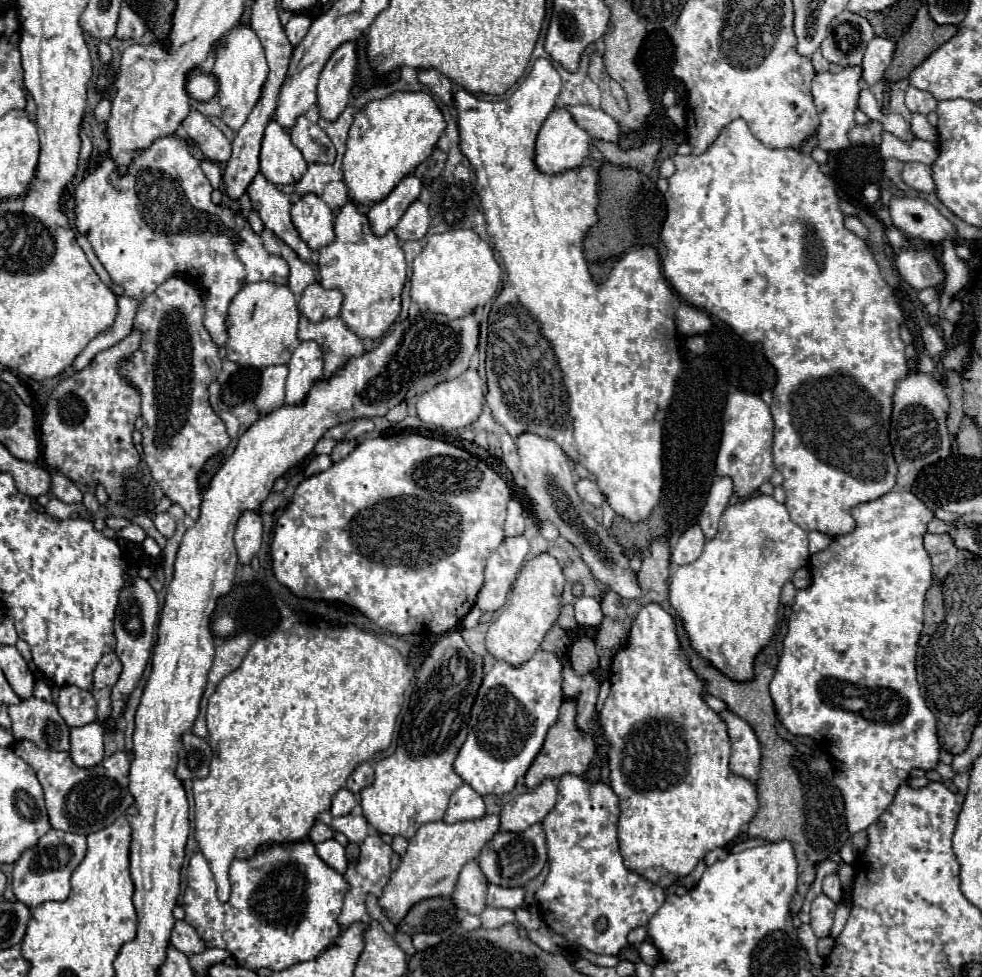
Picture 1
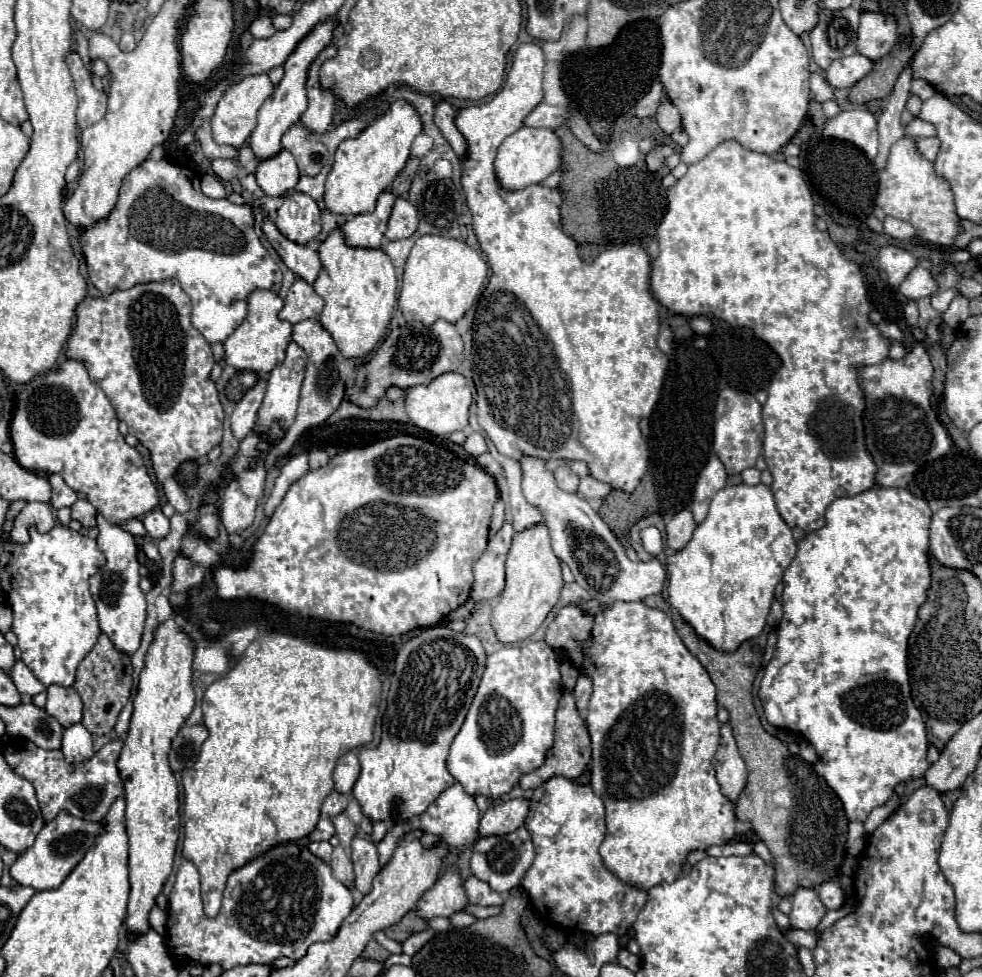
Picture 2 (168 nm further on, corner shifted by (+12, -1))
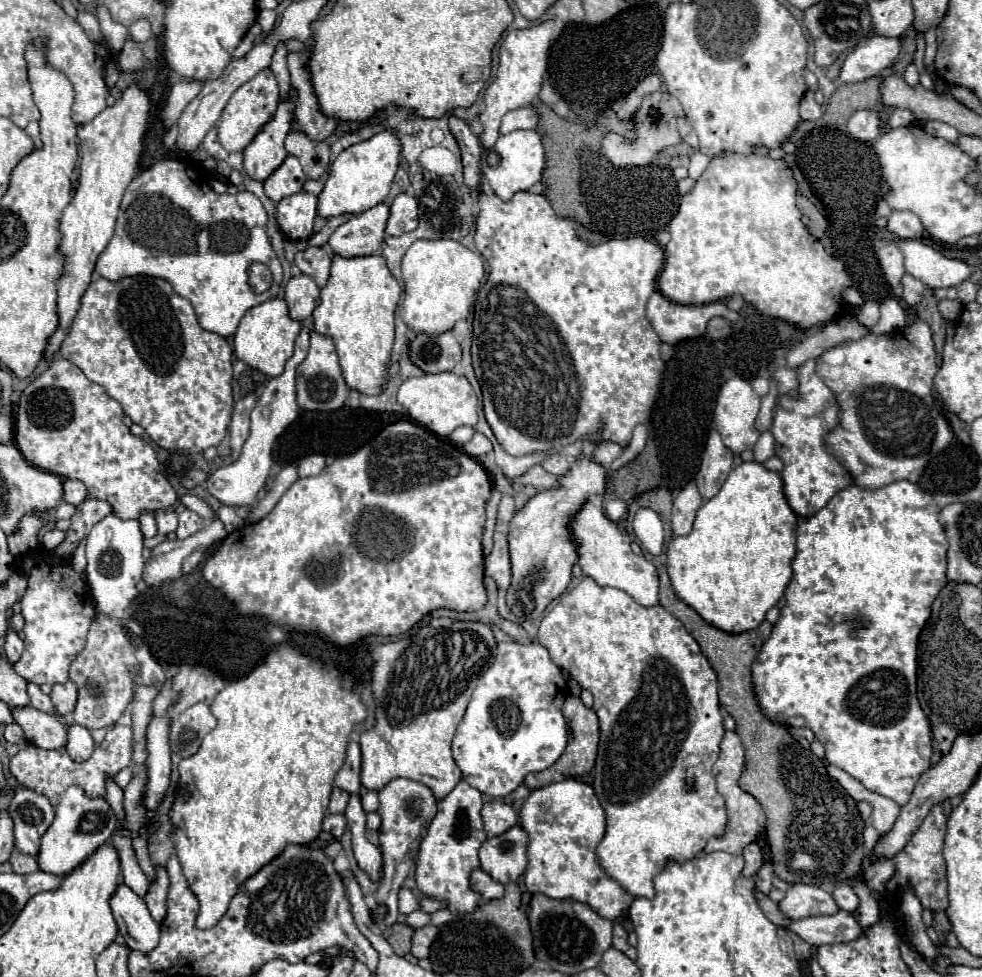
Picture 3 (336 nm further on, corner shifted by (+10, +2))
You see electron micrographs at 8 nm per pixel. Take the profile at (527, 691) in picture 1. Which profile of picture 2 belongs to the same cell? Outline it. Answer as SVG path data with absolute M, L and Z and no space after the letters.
M544 641L512 645L488 655L482 683L476 691L464 725L452 741L450 755L446 761L448 771L466 789L466 793L486 797L506 795L520 781L522 775L538 769L546 761L546 753L548 749L552 749L554 743L554 713L562 697L560 679L562 677L558 657L554 649L548 647Z

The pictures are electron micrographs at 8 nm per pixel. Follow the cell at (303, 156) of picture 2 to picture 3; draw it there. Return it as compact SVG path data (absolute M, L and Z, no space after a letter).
M292 130L286 136L286 152L296 156L306 178L322 178L330 164L330 148L326 142L312 142L304 132Z

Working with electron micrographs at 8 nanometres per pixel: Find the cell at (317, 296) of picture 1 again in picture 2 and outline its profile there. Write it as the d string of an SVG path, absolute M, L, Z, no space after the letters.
M296 279L288 291L288 297L284 299L284 307L278 317L294 325L304 319L316 319L322 307L324 307L324 301L322 297L316 295L314 287L308 285L304 279Z

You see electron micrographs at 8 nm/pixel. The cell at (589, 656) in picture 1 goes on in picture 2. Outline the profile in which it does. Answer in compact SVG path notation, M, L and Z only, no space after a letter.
M564 691L562 699L560 699L560 705L558 705L558 711L556 711L556 737L554 737L554 747L548 751L548 757L546 757L546 763L532 771L532 773L526 773L522 779L520 779L520 787L524 791L530 791L530 789L536 789L540 787L542 783L546 783L548 779L560 775L560 777L568 777L568 779L576 779L580 777L588 763L590 763L590 757L592 757L592 749L590 749L590 735L588 735L588 729L586 729L586 723L584 719L580 717L576 705L574 705L574 697Z

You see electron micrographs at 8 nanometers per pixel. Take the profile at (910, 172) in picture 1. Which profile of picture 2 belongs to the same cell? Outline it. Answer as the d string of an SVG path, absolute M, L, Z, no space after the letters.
M904 135L890 147L886 167L880 171L880 191L876 197L876 205L882 207L882 211L890 217L910 221L922 239L936 245L952 247L954 239L962 231L948 181L934 173L934 163L918 151L916 143L908 135Z

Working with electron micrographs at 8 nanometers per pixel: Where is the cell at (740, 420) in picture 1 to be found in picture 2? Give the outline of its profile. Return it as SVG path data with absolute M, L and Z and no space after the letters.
M734 389L720 391L714 409L714 451L724 463L728 475L742 473L742 469L756 465L756 459L762 451L762 437L762 405L756 401L756 397Z

